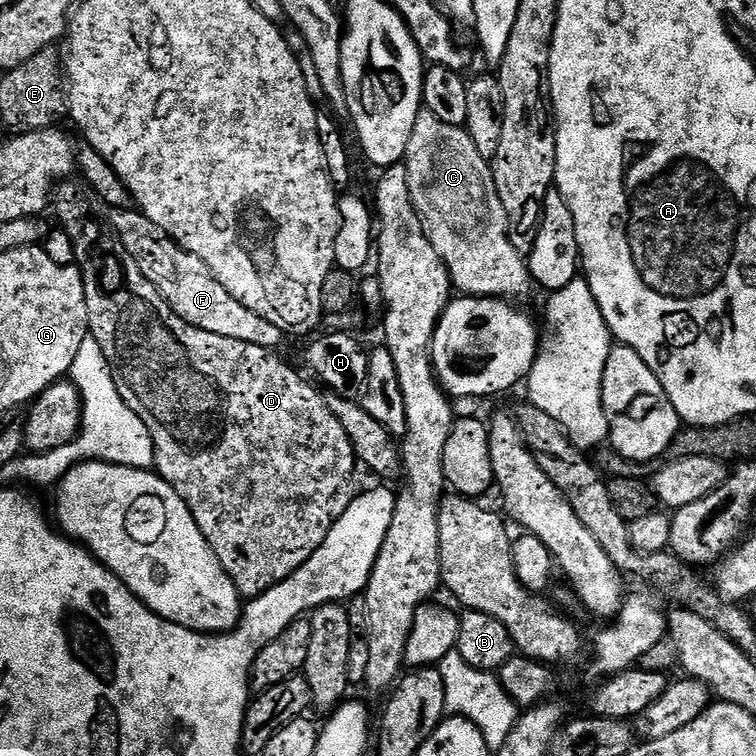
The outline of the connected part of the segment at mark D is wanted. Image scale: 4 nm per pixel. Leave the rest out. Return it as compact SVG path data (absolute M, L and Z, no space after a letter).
M69 178L55 185L54 212L56 208L56 216L60 219L59 227L71 238L77 261L104 260L96 269L87 267L83 269L88 331L96 339L98 346L102 346L102 354L106 354L114 386L118 394L122 394L122 402L126 402L126 406L130 406L130 410L134 410L134 414L138 414L138 418L146 422L146 430L150 430L156 455L155 471L166 483L174 486L182 502L186 502L198 530L202 530L206 542L210 542L214 554L218 554L218 562L222 562L226 574L230 574L241 597L261 596L266 590L278 586L278 582L290 578L290 574L294 574L298 566L308 561L310 554L314 554L314 550L318 550L318 546L326 542L326 534L330 534L334 522L338 522L338 518L342 518L342 514L350 506L354 495L352 475L355 474L356 468L358 469L358 461L350 446L350 438L346 438L342 422L338 422L338 418L330 414L330 406L326 406L324 396L316 393L290 365L283 364L273 349L250 346L250 342L238 342L238 338L222 338L222 334L209 334L207 330L198 330L198 326L190 326L185 320L178 318L178 314L170 310L162 294L158 294L158 290L142 274L138 262L134 262L134 258L122 246L122 242L109 231L105 221L103 224L92 213L93 197L86 191L85 185L80 182L75 184L74 181L75 179Z

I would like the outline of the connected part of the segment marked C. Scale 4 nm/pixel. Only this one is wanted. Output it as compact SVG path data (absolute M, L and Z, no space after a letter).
M421 111L414 122L414 134L410 134L410 146L402 163L408 172L409 194L424 228L424 236L448 268L453 289L465 296L491 296L509 302L519 301L519 296L530 295L534 281L528 273L527 259L514 250L508 237L506 206L502 206L502 198L498 198L491 163L478 154L468 131L446 126L446 122L438 122L434 114Z

